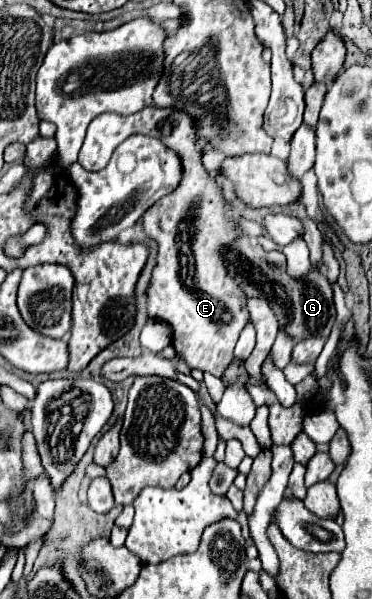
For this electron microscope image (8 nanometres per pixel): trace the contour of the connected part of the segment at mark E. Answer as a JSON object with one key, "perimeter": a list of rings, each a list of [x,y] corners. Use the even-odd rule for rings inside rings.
{"perimeter":[[[145,107],[127,117],[103,113],[89,123],[77,161],[87,171],[101,171],[109,163],[113,151],[129,139],[129,135],[161,139],[169,149],[181,155],[183,167],[177,189],[161,197],[143,215],[143,233],[157,243],[157,265],[153,267],[147,287],[147,313],[173,327],[173,347],[189,369],[209,371],[221,377],[233,359],[239,333],[249,321],[245,293],[241,293],[235,279],[229,277],[219,255],[219,247],[229,243],[229,237],[237,237],[235,223],[225,215],[225,201],[217,181],[201,165],[201,149],[195,145],[193,119],[181,111]],[[181,223],[187,225],[187,231],[181,229]]]}

